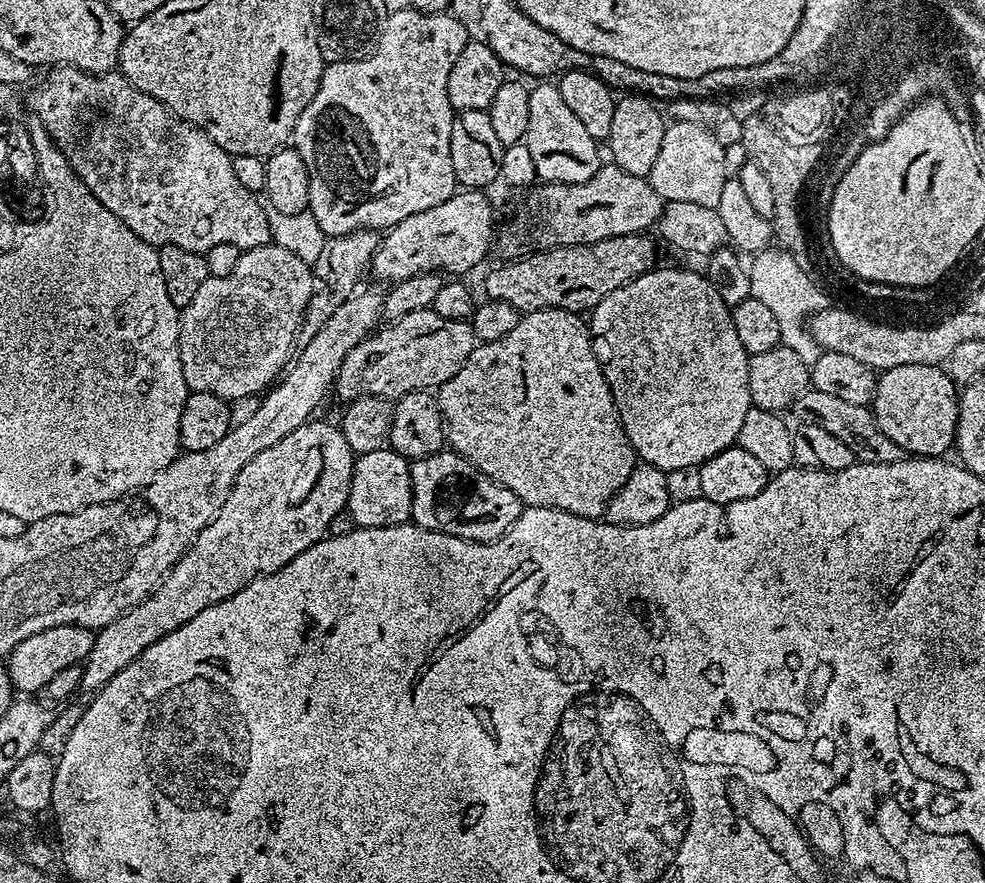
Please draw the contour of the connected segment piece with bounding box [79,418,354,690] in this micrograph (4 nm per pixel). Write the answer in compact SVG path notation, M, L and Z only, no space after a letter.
M318 418L298 426L294 434L286 434L282 442L274 442L270 450L262 450L262 454L250 458L250 462L240 468L236 479L223 493L224 501L221 502L220 509L217 512L215 509L208 523L195 533L186 551L164 573L160 583L148 593L147 598L93 635L92 649L82 664L79 687L92 688L91 690L103 688L110 682L110 678L114 678L114 674L130 666L130 662L134 662L134 658L138 658L142 650L154 646L154 642L178 630L178 626L190 622L190 618L198 618L198 614L202 614L202 610L206 610L211 604L230 598L238 590L242 590L249 580L269 576L319 540L325 539L332 519L339 512L341 515L345 511L353 459L350 442L346 442L339 427L335 423L318 421Z

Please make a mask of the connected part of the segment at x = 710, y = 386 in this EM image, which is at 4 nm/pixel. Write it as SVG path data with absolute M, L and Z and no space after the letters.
M657 266L652 271L634 278L626 286L614 290L614 294L604 296L596 308L590 312L590 332L597 341L604 340L606 347L612 351L612 357L603 365L604 377L612 391L616 409L620 415L622 426L626 430L626 438L634 446L637 457L645 464L652 464L655 468L678 470L682 466L699 466L704 461L714 458L722 450L733 447L738 438L738 430L742 430L742 418L746 418L748 409L753 407L752 395L748 389L748 352L738 340L738 330L734 328L732 313L729 305L718 294L707 275L696 272L683 272L680 268L663 268Z

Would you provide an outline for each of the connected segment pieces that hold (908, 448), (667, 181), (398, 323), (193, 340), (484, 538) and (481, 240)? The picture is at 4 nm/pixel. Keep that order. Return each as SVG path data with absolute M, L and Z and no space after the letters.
M904 365L886 369L879 373L876 382L876 394L872 398L870 409L876 417L876 424L882 434L896 442L904 453L916 458L926 456L943 457L947 448L956 443L956 413L958 411L958 388L951 375L937 365Z
M681 120L669 123L664 129L658 162L654 162L652 167L652 188L666 202L698 202L698 206L717 207L722 198L722 186L730 178L724 152L725 145L716 141L712 131L702 125Z
M431 307L418 309L392 322L382 332L377 331L359 344L353 344L346 354L334 381L334 392L344 402L360 396L399 398L411 392L439 389L462 370L478 343L468 320L442 318Z
M271 243L241 251L230 274L205 279L192 300L187 301L188 309L180 320L180 372L189 389L192 392L215 392L221 400L229 402L239 402L246 395L267 389L289 359L288 351L294 348L296 327L313 293L313 273L309 265L293 252Z
M441 450L433 456L411 461L412 520L420 528L491 544L520 517L522 505L518 494L497 480L491 480L457 452Z
M457 190L442 206L430 206L422 214L410 214L387 229L371 258L370 269L380 280L399 282L423 272L468 272L494 240L492 204L480 190Z

